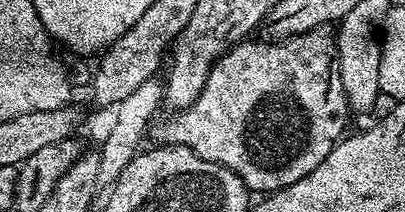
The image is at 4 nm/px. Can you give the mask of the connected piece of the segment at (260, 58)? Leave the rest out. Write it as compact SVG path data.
M331 27L315 28L309 32L304 32L300 36L291 36L289 40L278 40L269 42L267 39L248 38L239 44L233 44L228 51L224 52L212 64L210 74L206 78L206 84L202 86L202 92L198 94L198 98L187 108L179 109L164 124L165 144L181 144L190 150L194 150L194 154L198 158L202 158L206 162L214 162L226 166L230 170L234 170L234 174L238 174L238 178L242 178L242 182L253 193L267 194L276 192L279 188L289 188L294 182L298 182L298 178L306 178L306 174L310 174L310 170L314 170L314 166L318 166L318 162L322 162L322 158L326 158L326 154L330 154L330 150L339 144L345 135L344 127L348 124L348 116L350 117L350 109L348 99L346 98L346 90L342 86L342 78L338 74L338 66L336 65L336 37Z

